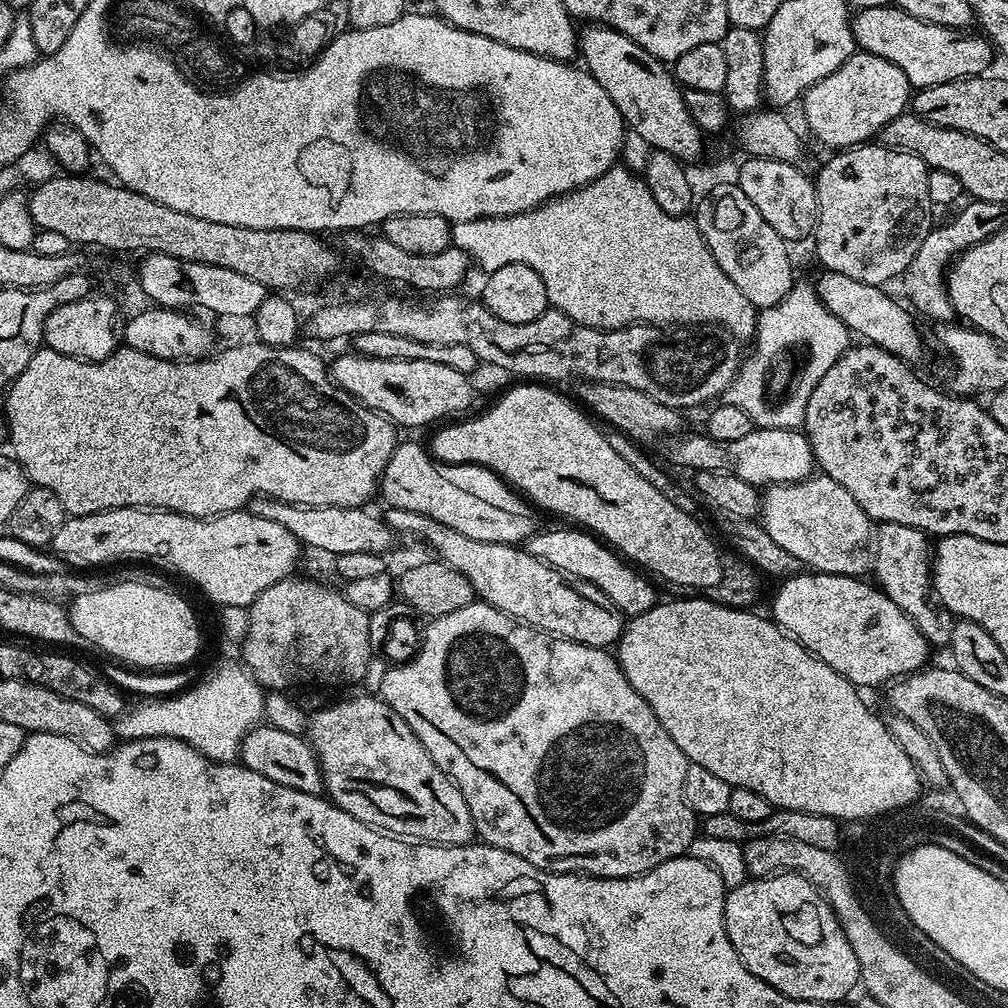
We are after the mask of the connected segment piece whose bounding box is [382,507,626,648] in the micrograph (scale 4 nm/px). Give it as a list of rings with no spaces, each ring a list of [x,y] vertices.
[[[390,507],[383,511],[382,519],[393,533],[425,540],[439,559],[470,582],[483,603],[502,609],[513,620],[595,648],[608,648],[619,641],[625,617],[589,580],[569,578],[557,568],[531,556],[523,547],[466,538],[466,534],[458,534],[458,530],[450,530],[450,526],[442,522],[434,522],[434,518],[426,518],[426,514]]]

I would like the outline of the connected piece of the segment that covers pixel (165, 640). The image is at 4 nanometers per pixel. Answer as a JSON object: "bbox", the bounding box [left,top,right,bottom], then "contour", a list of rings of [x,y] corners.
{"bbox":[67,578,200,670],"contour":[[[131,578],[128,581],[119,581],[108,586],[104,590],[94,590],[92,594],[82,594],[80,597],[74,597],[71,603],[67,605],[68,617],[74,626],[74,630],[78,630],[81,641],[93,644],[96,648],[101,648],[106,655],[110,656],[113,661],[123,662],[128,666],[135,666],[140,670],[173,670],[179,669],[181,666],[191,665],[190,662],[200,652],[200,624],[196,621],[196,616],[192,613],[192,608],[179,596],[178,593],[167,589],[154,589],[153,586],[143,585],[138,578]]]}

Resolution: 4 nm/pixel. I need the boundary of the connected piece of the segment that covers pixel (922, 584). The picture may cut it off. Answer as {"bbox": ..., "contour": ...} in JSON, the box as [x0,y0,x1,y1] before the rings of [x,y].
{"bbox":[871,524,956,650],"contour":[[[880,524],[878,528],[878,547],[874,552],[871,571],[876,572],[875,583],[880,591],[892,599],[918,626],[918,630],[928,640],[929,645],[936,644],[941,650],[947,649],[956,620],[952,611],[938,598],[932,584],[933,549],[929,537],[918,528],[901,524]]]}

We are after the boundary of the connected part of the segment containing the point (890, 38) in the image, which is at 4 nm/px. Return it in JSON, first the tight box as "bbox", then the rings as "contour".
{"bbox":[852,6,994,90],"contour":[[[895,6],[859,9],[852,17],[852,33],[859,51],[878,54],[878,58],[886,58],[886,62],[894,62],[894,66],[898,66],[898,70],[906,74],[909,85],[916,90],[933,88],[955,80],[967,80],[970,76],[983,76],[991,69],[988,67],[992,64],[992,56],[994,57],[993,45],[983,35],[971,36],[973,33],[968,30],[931,24],[914,18]]]}

